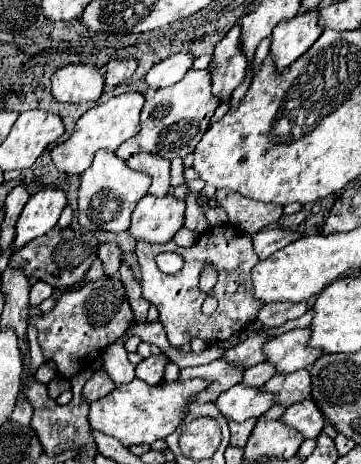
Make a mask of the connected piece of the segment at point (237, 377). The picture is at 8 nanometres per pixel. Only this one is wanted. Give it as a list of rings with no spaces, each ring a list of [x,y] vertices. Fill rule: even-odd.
[[[217,359],[213,363],[207,363],[207,365],[201,365],[201,367],[187,367],[187,369],[181,369],[181,375],[179,379],[195,379],[195,377],[201,377],[201,379],[207,379],[211,381],[209,389],[201,391],[195,401],[199,403],[207,403],[207,401],[215,401],[223,391],[227,391],[229,387],[237,385],[243,381],[243,373],[245,373],[245,367],[239,367],[239,365],[233,365],[231,361],[227,359]]]

